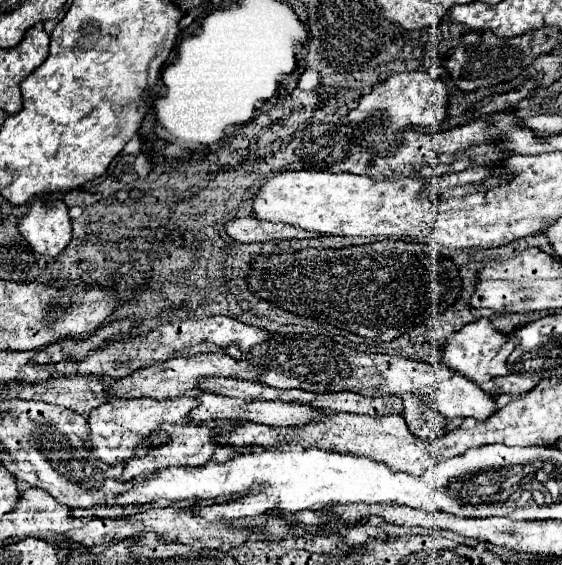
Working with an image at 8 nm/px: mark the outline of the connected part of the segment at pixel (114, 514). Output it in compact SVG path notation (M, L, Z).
M92 506L92 508L82 508L82 510L70 510L70 516L82 518L82 516L92 516L92 518L132 518L138 512L138 506L130 508L116 508L116 506Z

